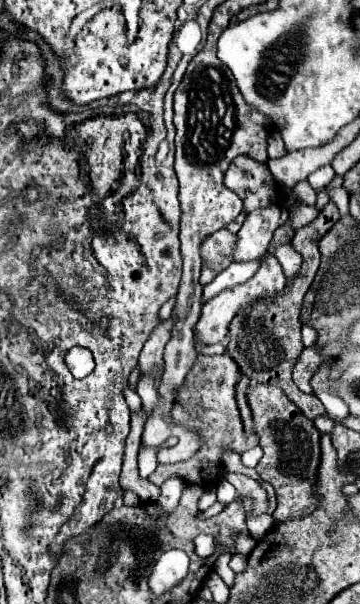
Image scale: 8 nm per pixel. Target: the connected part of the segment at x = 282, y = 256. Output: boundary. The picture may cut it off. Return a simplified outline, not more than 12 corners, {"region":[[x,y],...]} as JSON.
{"region":[[292,239],[274,245],[272,253],[280,261],[286,281],[298,275],[300,253]]}

